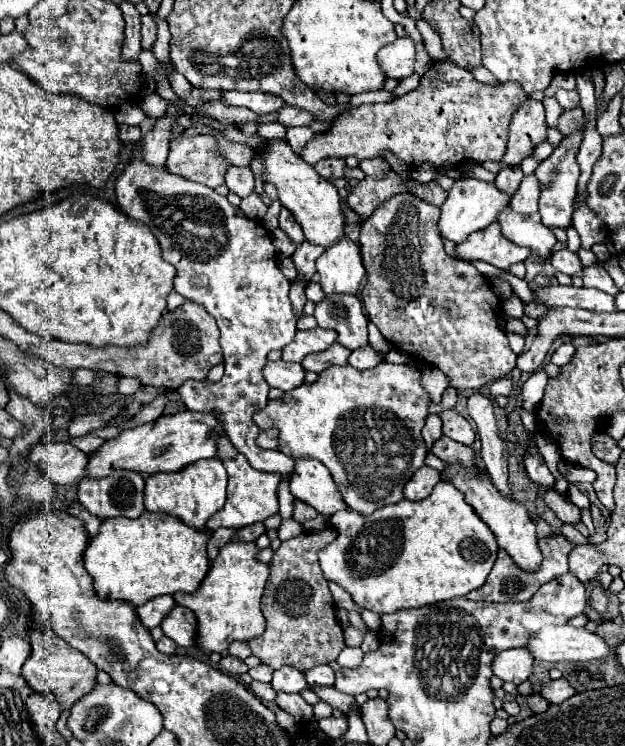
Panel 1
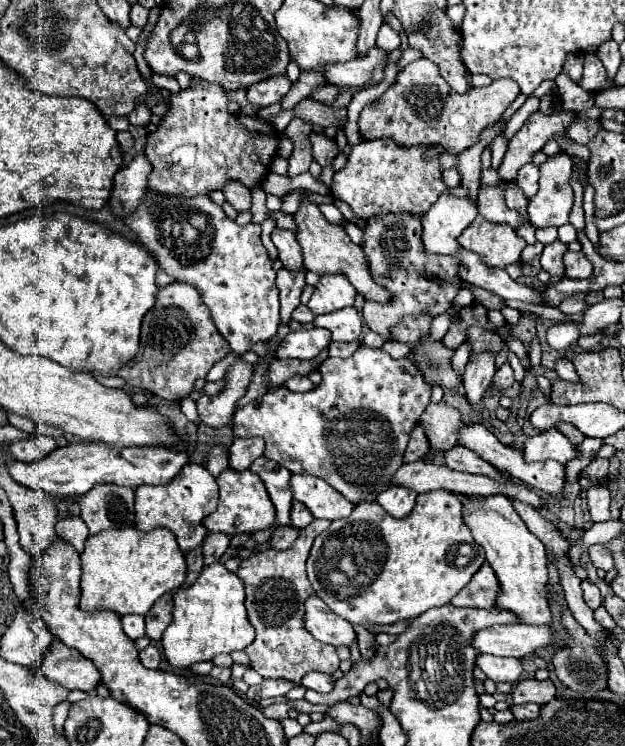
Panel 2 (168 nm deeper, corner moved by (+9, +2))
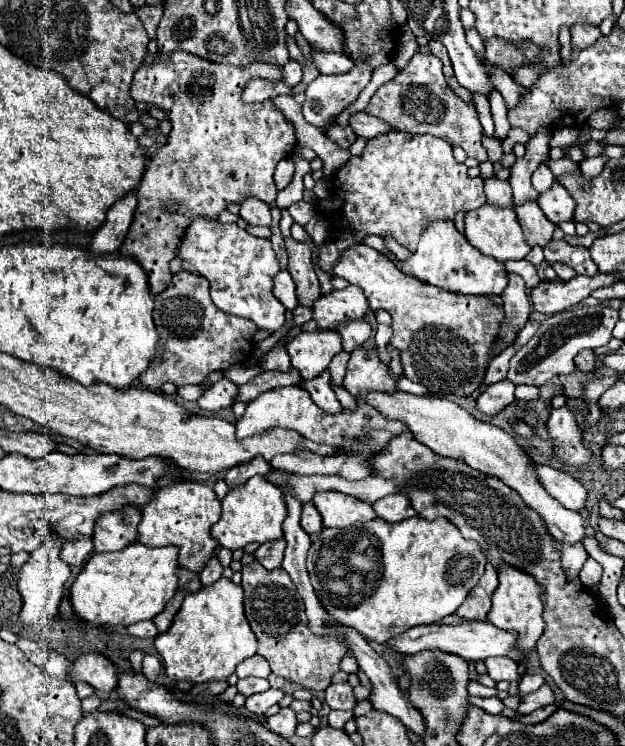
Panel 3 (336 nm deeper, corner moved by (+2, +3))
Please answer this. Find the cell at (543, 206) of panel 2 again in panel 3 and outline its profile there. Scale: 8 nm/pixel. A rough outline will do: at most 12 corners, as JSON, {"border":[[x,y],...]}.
{"border":[[558,180],[538,196],[554,224],[574,222],[576,200]]}

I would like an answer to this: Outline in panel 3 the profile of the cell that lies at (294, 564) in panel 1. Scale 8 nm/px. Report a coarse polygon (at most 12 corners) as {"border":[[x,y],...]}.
{"border":[[242,568],[246,618],[272,672],[326,690],[348,650],[308,630],[286,570]]}

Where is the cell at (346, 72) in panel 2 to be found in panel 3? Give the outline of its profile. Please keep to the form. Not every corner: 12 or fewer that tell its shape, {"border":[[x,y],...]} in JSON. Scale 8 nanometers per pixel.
{"border":[[314,54],[320,74],[346,74],[354,62],[346,54]]}

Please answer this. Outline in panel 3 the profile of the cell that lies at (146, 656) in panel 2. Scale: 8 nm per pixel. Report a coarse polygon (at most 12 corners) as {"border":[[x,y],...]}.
{"border":[[152,654],[144,656],[142,672],[150,682],[162,670],[160,660]]}

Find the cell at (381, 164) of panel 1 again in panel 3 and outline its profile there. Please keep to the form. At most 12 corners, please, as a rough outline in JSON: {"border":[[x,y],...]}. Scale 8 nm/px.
{"border":[[352,114],[348,122],[360,138],[374,138],[390,132],[380,118]]}

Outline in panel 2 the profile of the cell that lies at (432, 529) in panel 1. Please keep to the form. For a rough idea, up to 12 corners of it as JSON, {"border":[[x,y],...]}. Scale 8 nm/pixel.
{"border":[[459,499],[403,519],[357,505],[315,539],[307,577],[353,625],[447,605],[485,551]]}

